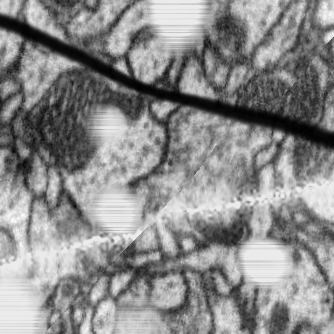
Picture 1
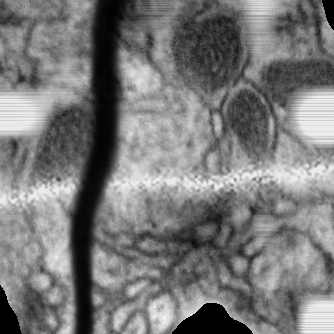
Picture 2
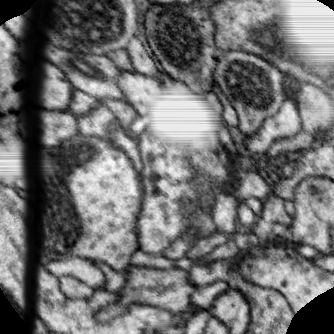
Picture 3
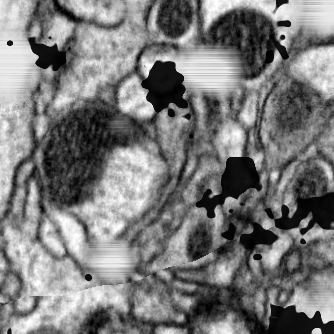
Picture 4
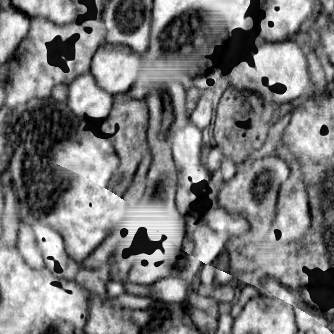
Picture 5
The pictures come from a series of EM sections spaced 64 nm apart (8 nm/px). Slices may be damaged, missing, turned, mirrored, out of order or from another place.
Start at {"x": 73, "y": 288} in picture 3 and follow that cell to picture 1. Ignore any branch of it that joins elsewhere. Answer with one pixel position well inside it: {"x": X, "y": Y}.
{"x": 37, "y": 170}

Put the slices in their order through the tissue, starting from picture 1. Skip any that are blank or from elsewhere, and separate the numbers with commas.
1, 2, 3, 4, 5

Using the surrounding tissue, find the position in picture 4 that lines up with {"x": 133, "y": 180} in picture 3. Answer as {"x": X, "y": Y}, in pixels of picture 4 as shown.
{"x": 162, "y": 189}

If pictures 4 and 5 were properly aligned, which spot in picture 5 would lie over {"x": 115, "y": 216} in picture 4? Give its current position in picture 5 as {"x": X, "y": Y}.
{"x": 93, "y": 227}

